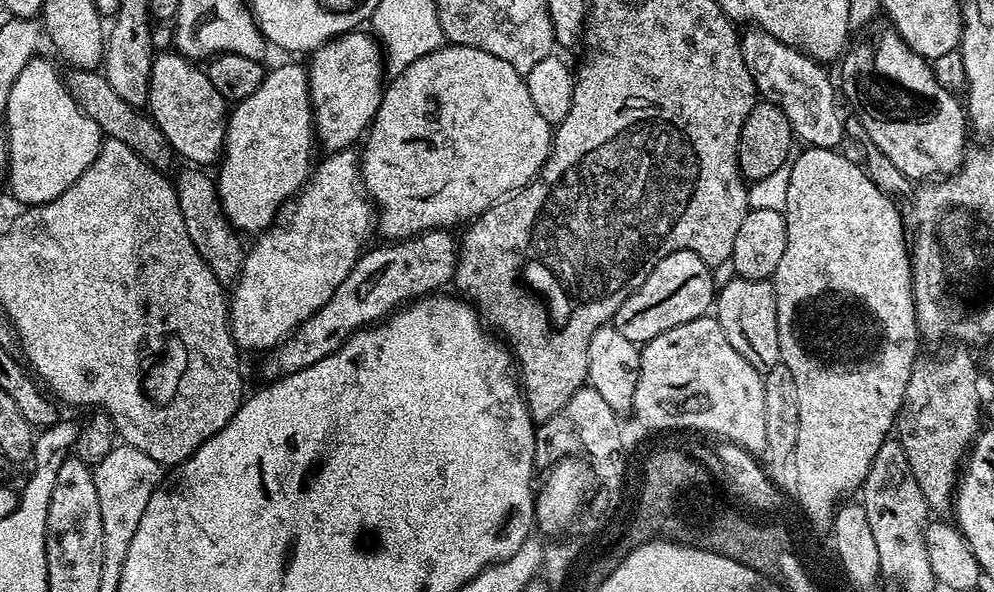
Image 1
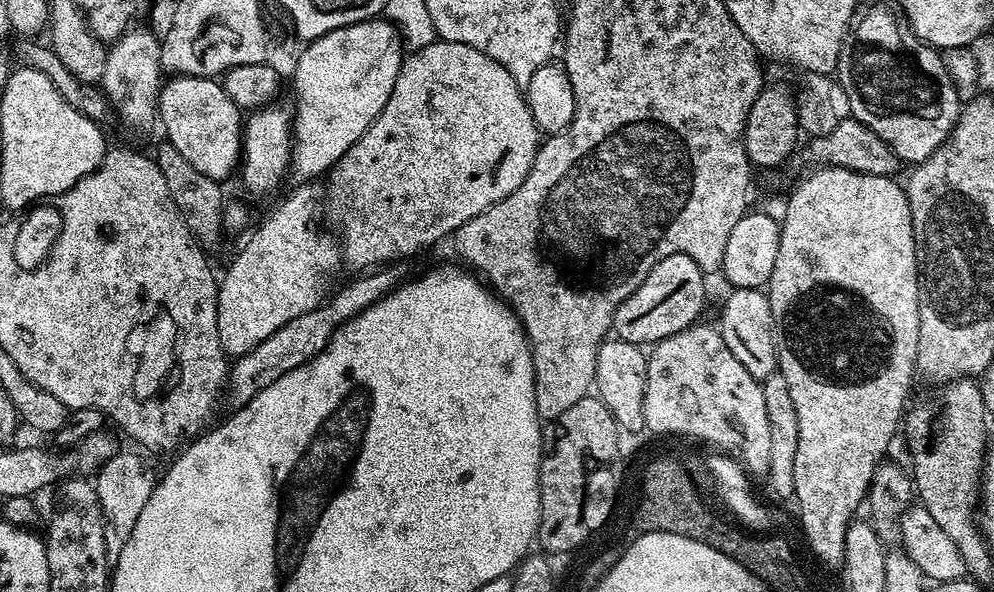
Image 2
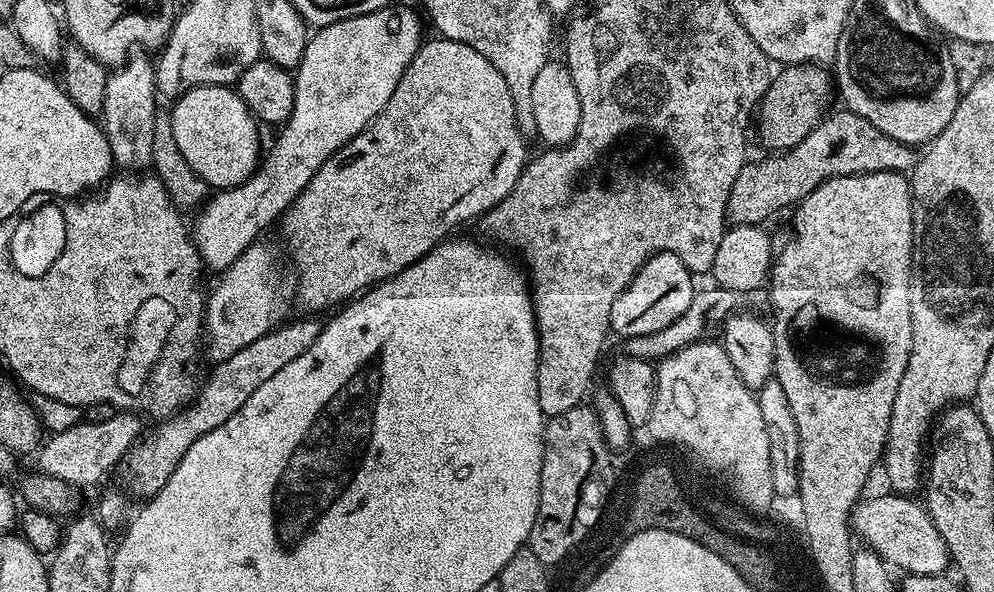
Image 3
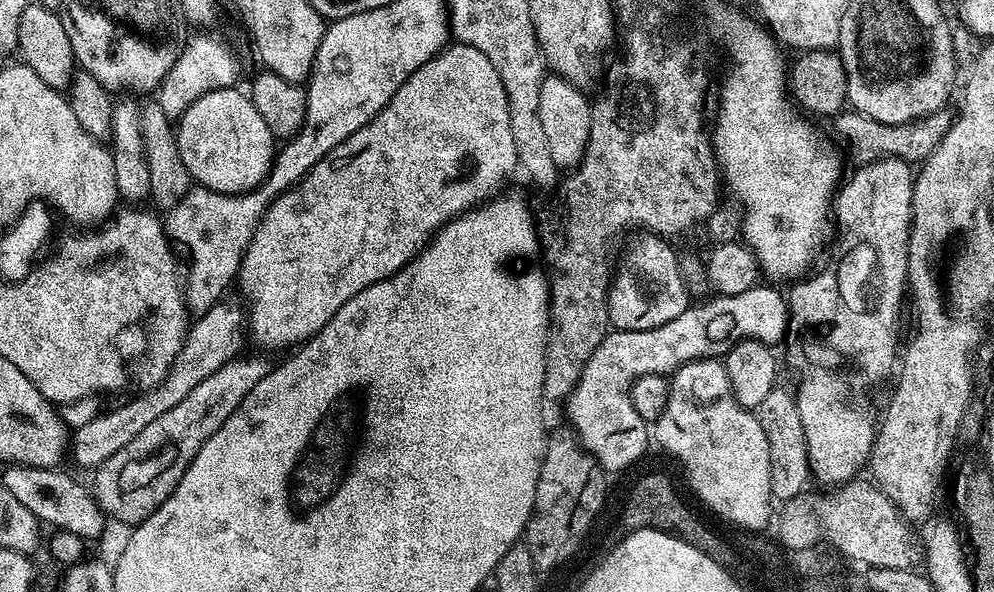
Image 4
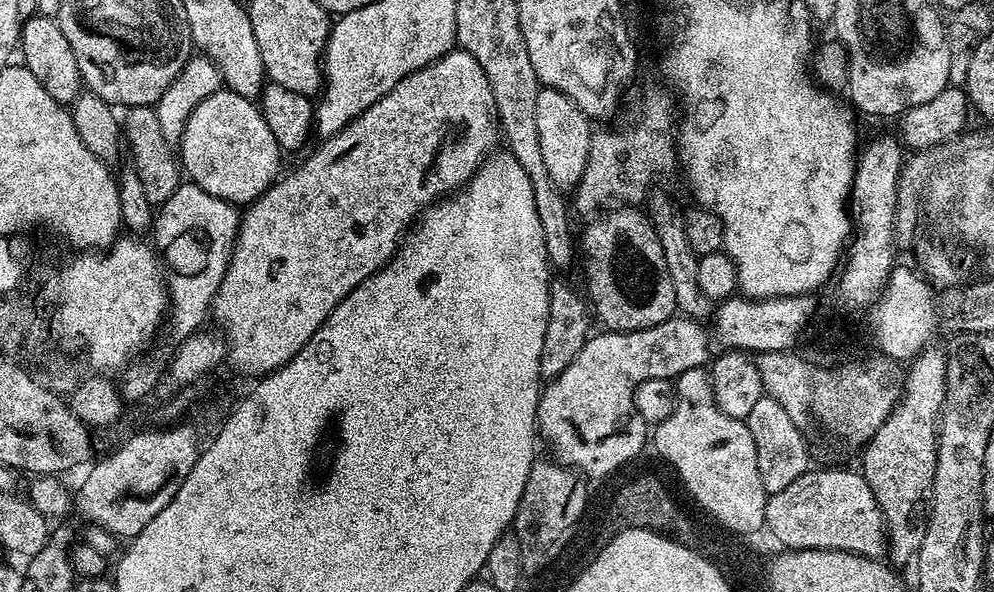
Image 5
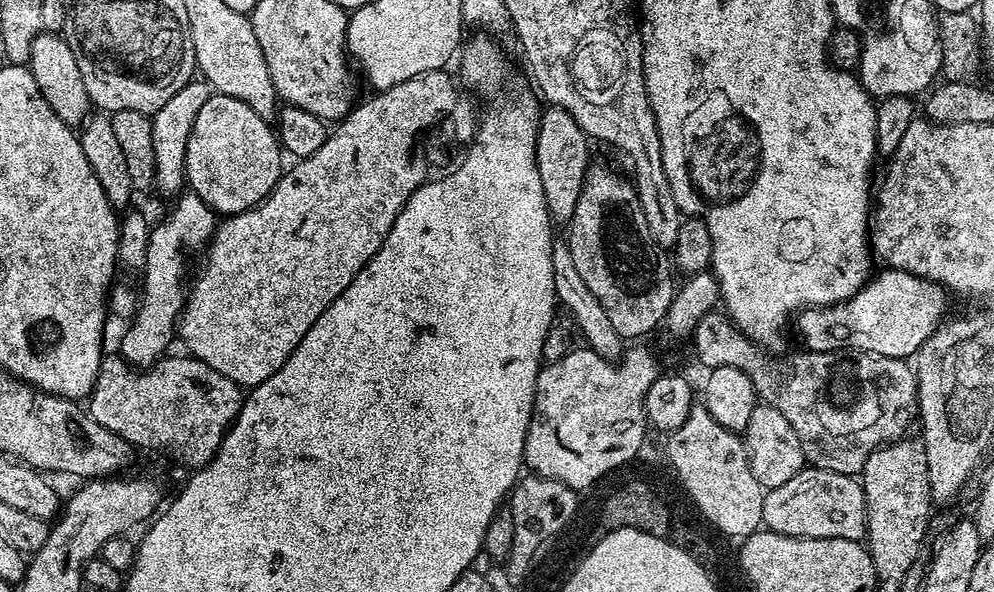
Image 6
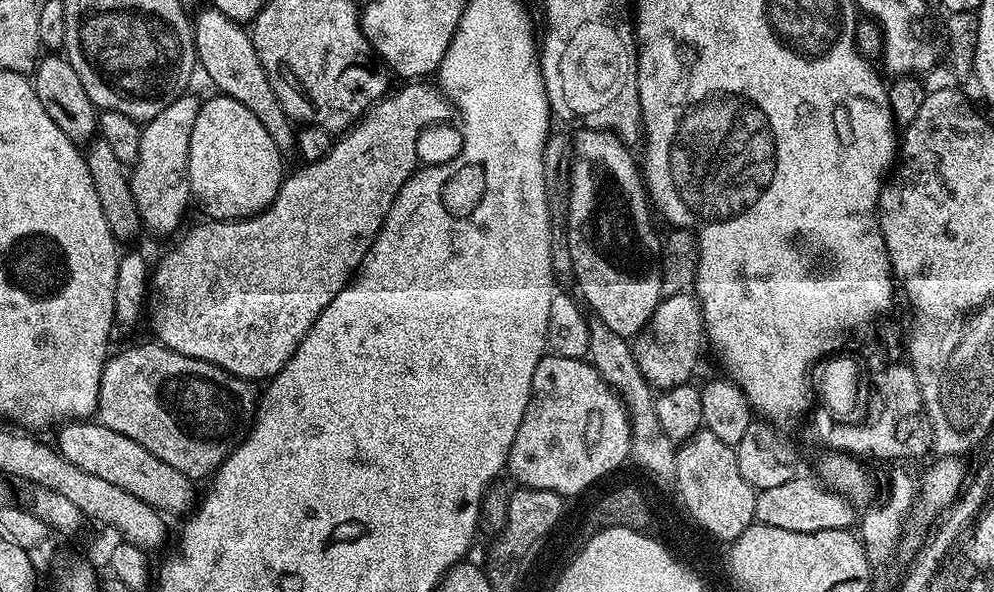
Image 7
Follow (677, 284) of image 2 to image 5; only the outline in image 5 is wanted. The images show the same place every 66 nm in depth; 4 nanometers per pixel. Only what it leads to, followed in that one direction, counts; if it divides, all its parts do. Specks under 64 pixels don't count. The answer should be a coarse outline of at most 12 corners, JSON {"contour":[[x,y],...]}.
{"contour":[[612,206],[585,226],[587,295],[609,332],[673,319],[651,219]]}

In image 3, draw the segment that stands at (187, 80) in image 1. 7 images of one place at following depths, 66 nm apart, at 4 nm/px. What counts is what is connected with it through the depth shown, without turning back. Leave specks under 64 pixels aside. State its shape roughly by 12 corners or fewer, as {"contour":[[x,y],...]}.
{"contour":[[231,87],[170,108],[174,142],[209,189],[258,171],[261,129]]}

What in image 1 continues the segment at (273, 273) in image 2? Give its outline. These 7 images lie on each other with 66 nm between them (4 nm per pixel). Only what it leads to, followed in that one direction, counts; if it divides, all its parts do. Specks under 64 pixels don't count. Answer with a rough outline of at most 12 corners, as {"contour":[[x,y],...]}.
{"contour":[[357,149],[323,158],[231,289],[237,349],[330,302],[374,232]]}

